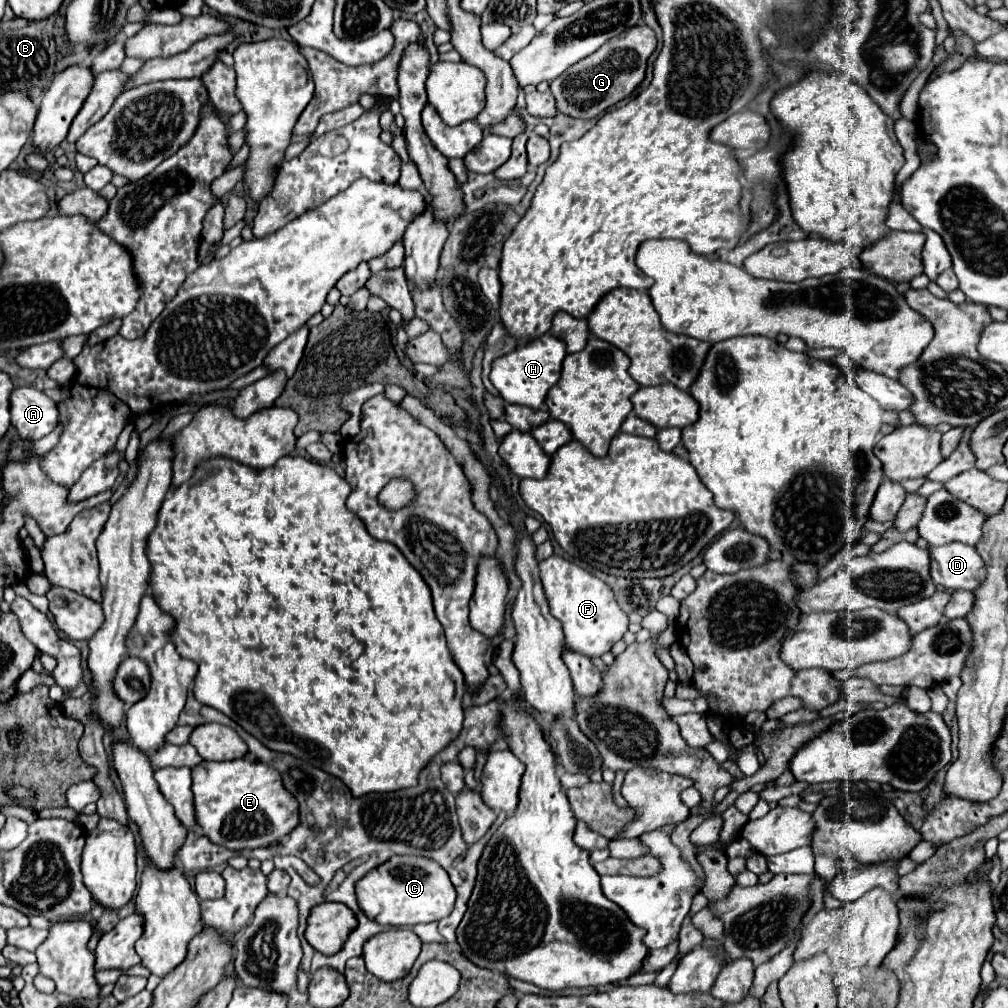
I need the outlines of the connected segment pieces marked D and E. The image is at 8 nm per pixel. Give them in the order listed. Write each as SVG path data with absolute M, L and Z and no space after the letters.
M949 542L929 548L931 578L947 592L975 590L985 578L985 564L973 546L963 542Z
M245 758L227 760L227 762L199 762L193 768L193 804L195 804L195 816L197 824L201 826L203 834L219 846L225 846L229 850L245 850L245 848L261 848L277 844L295 824L299 822L297 804L291 800L291 794L283 788L279 772L263 762L249 762Z

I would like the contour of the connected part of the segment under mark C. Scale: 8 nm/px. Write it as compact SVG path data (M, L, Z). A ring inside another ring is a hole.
M393 856L385 864L365 874L355 884L355 894L365 916L383 926L437 922L445 918L455 904L455 888L447 872L435 860L423 856Z

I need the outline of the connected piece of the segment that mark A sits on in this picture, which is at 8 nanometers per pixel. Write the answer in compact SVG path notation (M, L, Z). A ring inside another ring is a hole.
M15 388L11 394L11 426L19 438L39 440L59 422L57 404L35 388Z

